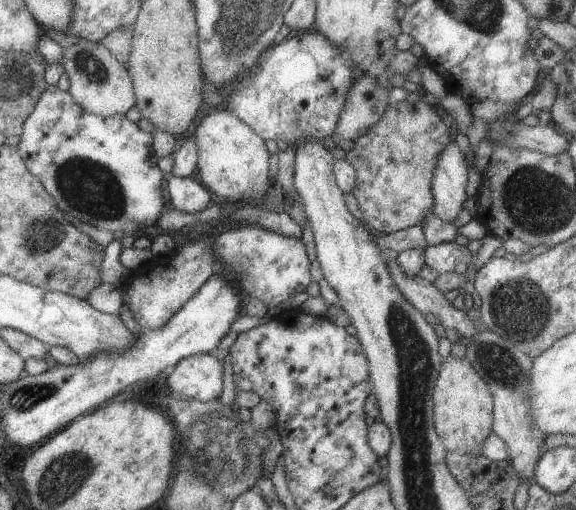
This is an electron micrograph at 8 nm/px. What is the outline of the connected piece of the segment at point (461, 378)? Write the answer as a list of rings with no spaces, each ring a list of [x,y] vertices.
[[[449,354],[441,362],[433,388],[433,426],[445,446],[445,452],[481,456],[479,448],[493,426],[493,398],[487,384],[467,358],[451,358]]]

